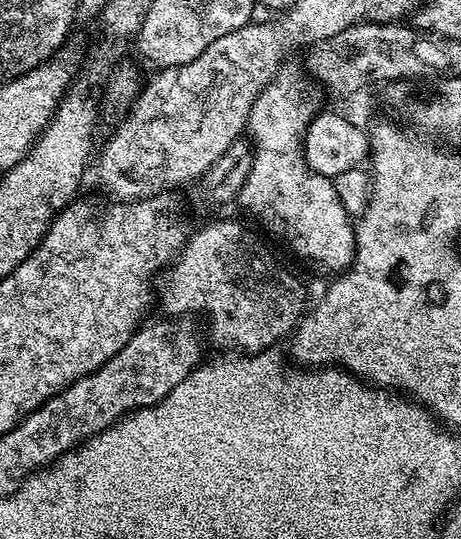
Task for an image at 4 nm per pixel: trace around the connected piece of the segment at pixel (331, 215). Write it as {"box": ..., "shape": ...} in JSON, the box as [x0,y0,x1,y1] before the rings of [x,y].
{"box":[237,67,355,273],"shape":[[[282,67],[273,77],[271,82],[267,84],[264,90],[258,95],[250,109],[248,123],[246,126],[247,134],[251,135],[250,143],[253,148],[250,173],[247,174],[246,181],[240,194],[237,195],[237,202],[241,205],[270,233],[278,237],[300,260],[308,261],[314,265],[318,265],[328,271],[336,271],[332,273],[340,273],[347,270],[349,264],[352,263],[353,253],[355,251],[355,228],[352,226],[350,217],[341,205],[340,199],[337,197],[336,186],[333,180],[326,178],[324,175],[315,174],[309,170],[308,164],[304,159],[303,144],[304,134],[308,131],[309,125],[313,122],[318,114],[315,101],[308,97],[303,79],[294,72],[288,70],[288,67]]]}

